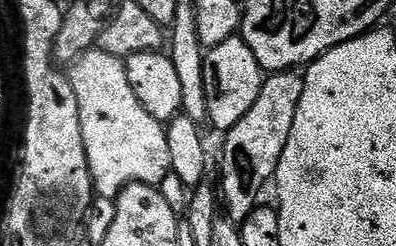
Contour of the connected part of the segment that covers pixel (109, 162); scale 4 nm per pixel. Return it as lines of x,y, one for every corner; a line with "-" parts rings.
101,50
87,51
73,62
68,75
76,90
76,106
80,106
80,134
84,134
95,193
113,202
129,184
161,185
170,172
166,129
132,94
125,59

